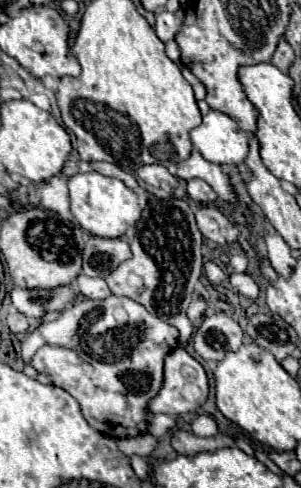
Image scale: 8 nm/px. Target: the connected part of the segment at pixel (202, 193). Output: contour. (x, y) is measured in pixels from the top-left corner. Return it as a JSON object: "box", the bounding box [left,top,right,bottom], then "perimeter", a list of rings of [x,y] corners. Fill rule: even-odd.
{"box":[188,179,216,205],"perimeter":[[[192,179],[192,181],[188,181],[188,195],[190,195],[194,201],[204,203],[204,205],[216,201],[216,193],[214,193],[212,187],[210,187],[206,181],[202,181],[202,179]]]}

